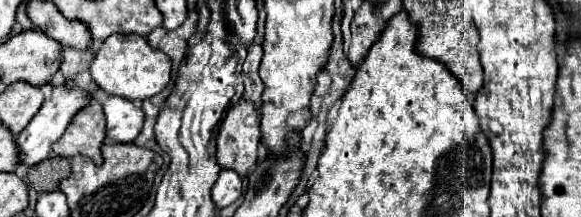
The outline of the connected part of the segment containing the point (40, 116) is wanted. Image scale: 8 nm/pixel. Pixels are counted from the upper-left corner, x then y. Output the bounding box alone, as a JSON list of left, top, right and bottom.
[16,85,90,165]

